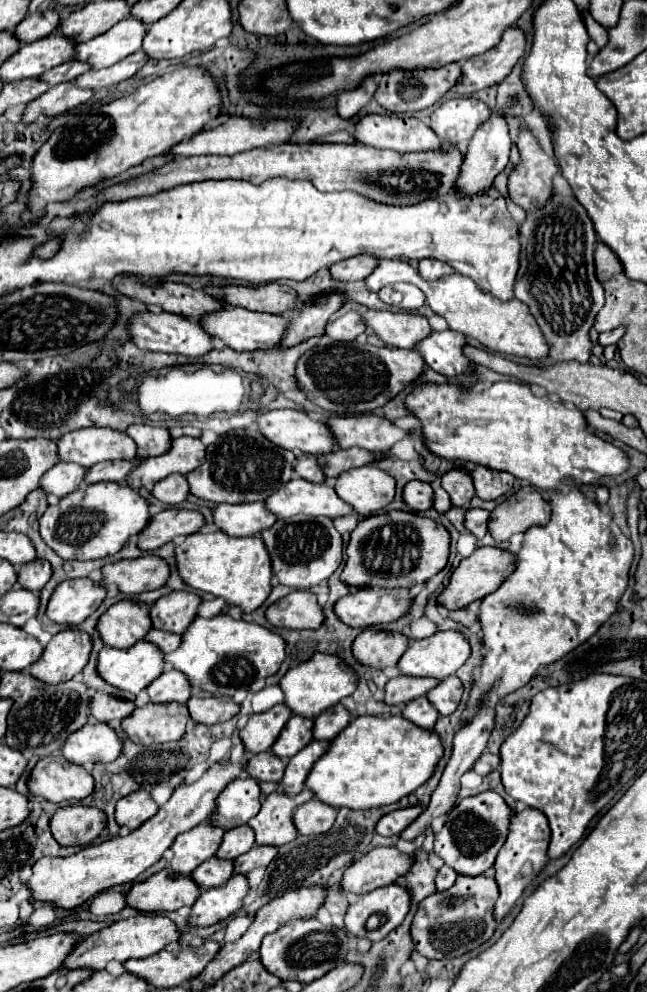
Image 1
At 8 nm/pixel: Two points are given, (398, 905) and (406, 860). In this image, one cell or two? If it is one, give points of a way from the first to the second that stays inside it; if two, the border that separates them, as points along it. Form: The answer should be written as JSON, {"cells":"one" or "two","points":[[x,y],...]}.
{"cells":"two","points":[[362,895],[365,895],[370,891],[374,891],[374,889],[378,889],[378,887],[385,887],[386,885],[392,885],[392,883],[400,882]]}

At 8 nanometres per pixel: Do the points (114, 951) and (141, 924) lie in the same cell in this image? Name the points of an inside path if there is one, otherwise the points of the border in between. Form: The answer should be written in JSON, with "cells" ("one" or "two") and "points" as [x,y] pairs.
{"cells":"one","points":[[120,949],[130,937]]}

